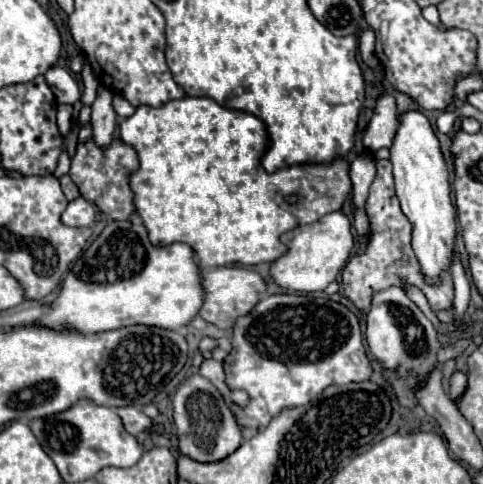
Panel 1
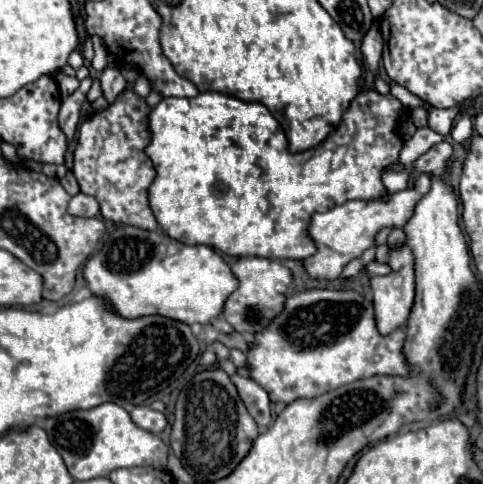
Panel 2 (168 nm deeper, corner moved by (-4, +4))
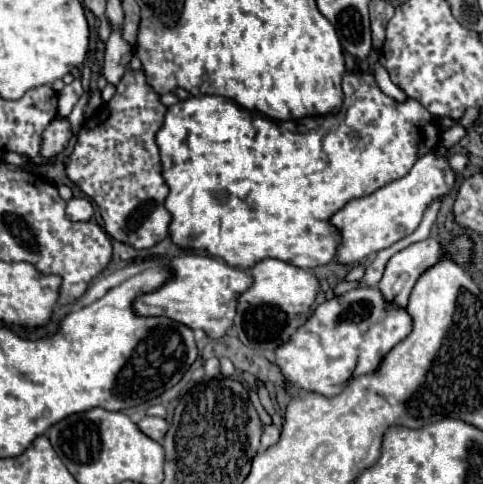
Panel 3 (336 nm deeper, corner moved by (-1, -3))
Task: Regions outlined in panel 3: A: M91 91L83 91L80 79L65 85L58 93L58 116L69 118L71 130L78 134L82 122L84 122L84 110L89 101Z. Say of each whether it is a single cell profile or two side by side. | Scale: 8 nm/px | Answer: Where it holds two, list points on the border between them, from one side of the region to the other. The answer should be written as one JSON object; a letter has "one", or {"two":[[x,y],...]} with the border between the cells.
{"A":{"two":[[84,92],[70,110],[67,115],[68,117]]}}

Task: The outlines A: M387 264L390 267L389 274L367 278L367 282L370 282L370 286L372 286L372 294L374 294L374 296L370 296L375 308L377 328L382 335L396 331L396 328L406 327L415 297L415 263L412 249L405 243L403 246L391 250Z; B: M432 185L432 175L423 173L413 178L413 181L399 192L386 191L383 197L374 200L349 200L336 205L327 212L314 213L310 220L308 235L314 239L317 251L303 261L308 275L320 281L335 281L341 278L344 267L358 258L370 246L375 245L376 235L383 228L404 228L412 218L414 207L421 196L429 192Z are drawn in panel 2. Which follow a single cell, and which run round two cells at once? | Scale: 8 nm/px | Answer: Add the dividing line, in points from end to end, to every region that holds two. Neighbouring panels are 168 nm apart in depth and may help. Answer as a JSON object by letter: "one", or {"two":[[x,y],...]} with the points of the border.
{"A":"one","B":"one"}

